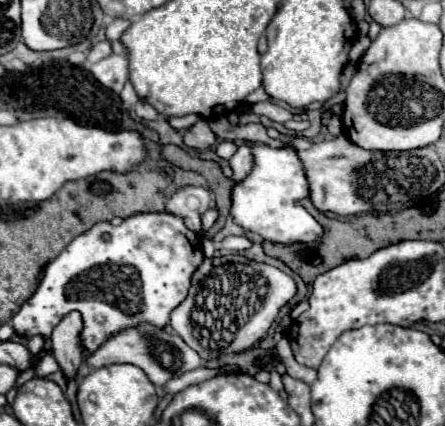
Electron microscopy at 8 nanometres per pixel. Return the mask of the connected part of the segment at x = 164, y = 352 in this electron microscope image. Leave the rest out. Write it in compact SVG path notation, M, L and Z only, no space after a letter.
M142 324L130 330L112 334L110 338L104 340L104 344L98 350L86 354L86 364L90 368L102 368L102 366L126 364L126 362L142 368L150 378L150 382L156 386L164 386L170 378L182 376L184 372L190 372L202 366L202 358L178 334L174 334L172 330L150 326L150 324Z

